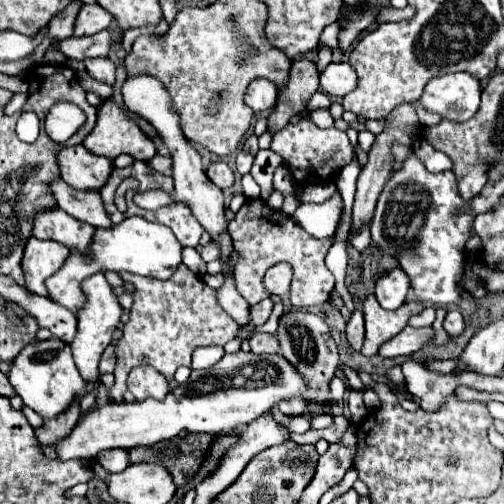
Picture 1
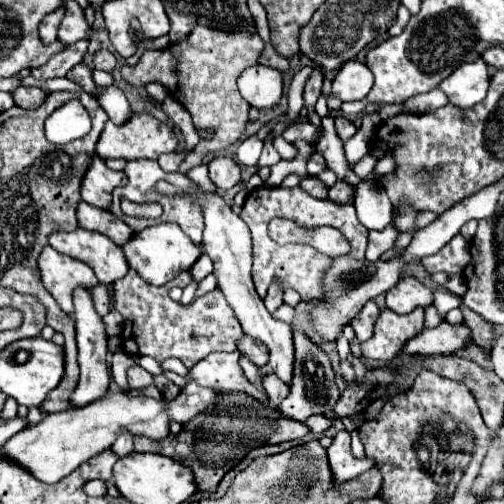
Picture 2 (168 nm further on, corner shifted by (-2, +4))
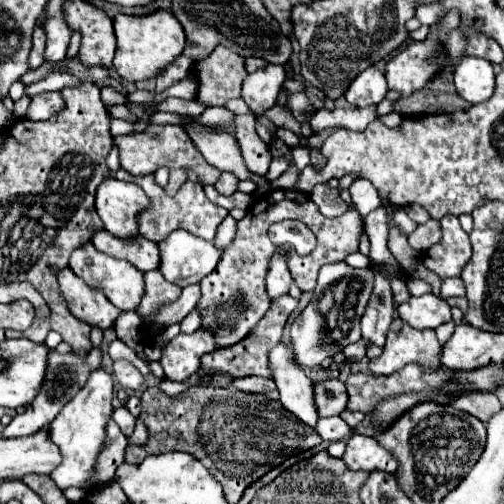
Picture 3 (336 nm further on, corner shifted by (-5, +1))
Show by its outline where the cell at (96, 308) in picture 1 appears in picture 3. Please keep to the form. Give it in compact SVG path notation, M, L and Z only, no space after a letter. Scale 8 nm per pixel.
M98 367L88 375L86 385L62 407L58 417L50 423L52 441L62 449L62 455L64 455L64 461L50 475L60 489L82 487L84 481L90 479L90 471L94 467L96 455L102 449L102 443L106 437L106 431L104 431L106 423L114 411L112 397L114 397L112 377L110 377L110 373L106 373L104 369Z

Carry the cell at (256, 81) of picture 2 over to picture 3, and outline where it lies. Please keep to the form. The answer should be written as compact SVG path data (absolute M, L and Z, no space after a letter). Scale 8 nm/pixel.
M268 65L264 69L248 73L248 77L242 83L242 99L252 111L262 113L276 105L284 79L286 73L282 65Z

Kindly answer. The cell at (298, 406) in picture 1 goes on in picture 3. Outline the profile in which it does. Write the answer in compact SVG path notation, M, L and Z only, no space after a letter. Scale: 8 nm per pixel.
M242 377L242 379L234 381L234 387L240 391L246 391L246 393L262 393L262 395L276 389L274 381L266 379L266 377Z

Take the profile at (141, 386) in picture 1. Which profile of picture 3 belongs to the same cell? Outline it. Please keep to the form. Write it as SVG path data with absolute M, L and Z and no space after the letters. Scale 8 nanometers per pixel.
M116 361L114 363L114 375L124 389L134 389L136 391L144 383L144 375L128 361Z

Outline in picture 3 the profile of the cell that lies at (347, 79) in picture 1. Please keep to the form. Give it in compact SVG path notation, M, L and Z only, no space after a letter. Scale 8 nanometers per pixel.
M368 67L352 81L348 91L344 93L344 99L352 107L366 107L372 103L380 103L386 97L386 93L388 89L384 73L376 67Z

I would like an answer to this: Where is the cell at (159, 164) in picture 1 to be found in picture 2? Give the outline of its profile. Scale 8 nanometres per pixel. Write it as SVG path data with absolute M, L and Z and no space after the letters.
M197 166L197 168L193 168L187 176L189 176L195 184L203 186L207 192L213 192L213 184L211 184L211 180L209 180L209 176L207 176L207 166Z

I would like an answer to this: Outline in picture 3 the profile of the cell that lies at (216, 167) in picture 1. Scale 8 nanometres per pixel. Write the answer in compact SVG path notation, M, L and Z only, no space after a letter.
M224 171L224 173L220 175L220 179L216 181L214 187L216 187L222 195L232 195L232 193L236 191L236 187L238 187L238 177L232 175L232 173L228 173L228 171Z

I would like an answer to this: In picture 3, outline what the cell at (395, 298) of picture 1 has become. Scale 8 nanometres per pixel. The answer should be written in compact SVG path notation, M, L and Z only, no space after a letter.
M428 293L420 297L410 297L398 305L398 315L416 329L436 329L438 325L450 321L450 307L440 297Z

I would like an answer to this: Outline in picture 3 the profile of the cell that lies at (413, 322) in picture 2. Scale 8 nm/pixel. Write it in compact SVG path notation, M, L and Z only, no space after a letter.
M396 317L388 329L386 345L380 357L370 359L370 371L376 375L390 375L406 363L420 363L424 367L438 367L438 339L432 329L416 329Z

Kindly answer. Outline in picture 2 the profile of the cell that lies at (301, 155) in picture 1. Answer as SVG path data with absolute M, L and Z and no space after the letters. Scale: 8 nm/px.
M297 122L297 124L289 126L289 128L283 132L283 138L285 138L287 142L293 142L293 140L297 140L297 138L303 138L303 140L311 142L311 140L317 138L317 136L321 136L321 130L315 128L311 122Z

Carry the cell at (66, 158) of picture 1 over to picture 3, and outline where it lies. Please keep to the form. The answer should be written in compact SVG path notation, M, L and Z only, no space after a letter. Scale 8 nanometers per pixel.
M106 177L96 191L96 211L108 229L116 237L136 237L138 225L136 215L146 209L148 197L136 183L118 181Z

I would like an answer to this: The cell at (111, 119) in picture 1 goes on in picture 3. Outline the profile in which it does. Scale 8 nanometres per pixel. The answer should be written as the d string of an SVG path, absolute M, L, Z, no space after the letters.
M180 125L154 127L154 135L150 135L148 131L142 131L142 133L132 133L132 135L124 135L124 137L114 137L114 145L120 151L122 169L126 169L132 175L154 173L158 167L170 167L170 169L184 167L184 169L200 171L200 183L214 185L214 181L220 177L218 169L204 161L202 153L194 147L192 139L188 137L188 133Z

